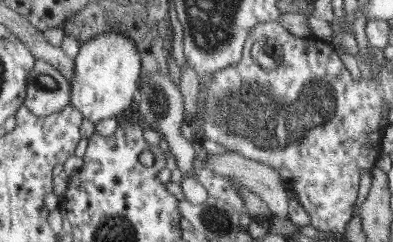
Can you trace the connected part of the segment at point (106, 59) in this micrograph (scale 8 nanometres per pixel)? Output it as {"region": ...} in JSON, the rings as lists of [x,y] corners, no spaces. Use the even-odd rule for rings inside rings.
{"region":[[[108,30],[82,43],[74,58],[76,75],[70,79],[70,104],[76,106],[94,124],[102,119],[117,118],[137,100],[142,79],[142,57],[137,45],[120,31]]]}

